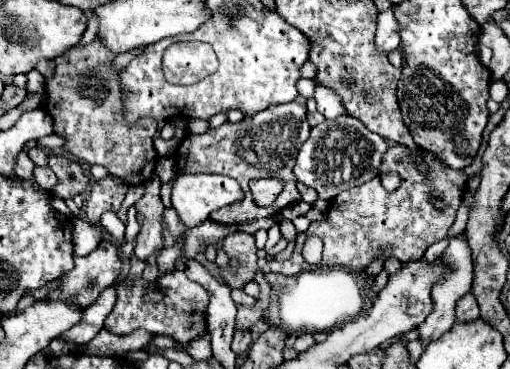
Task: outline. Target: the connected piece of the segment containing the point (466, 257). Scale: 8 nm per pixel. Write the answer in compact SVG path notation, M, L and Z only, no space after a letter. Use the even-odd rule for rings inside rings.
M458 233L456 237L450 237L450 243L448 243L446 251L440 255L440 265L444 269L444 277L432 287L432 313L418 327L420 329L420 339L426 341L426 343L430 343L434 339L440 339L444 333L448 333L452 329L456 301L470 291L474 269L472 269L472 249L468 245L466 233Z

